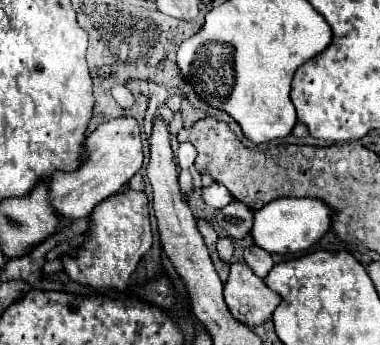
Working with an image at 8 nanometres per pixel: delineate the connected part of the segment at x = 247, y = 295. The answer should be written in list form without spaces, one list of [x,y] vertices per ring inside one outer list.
[[[244,262],[230,264],[224,300],[232,316],[250,328],[264,324],[282,302],[280,294],[272,292],[262,278],[256,278]]]

